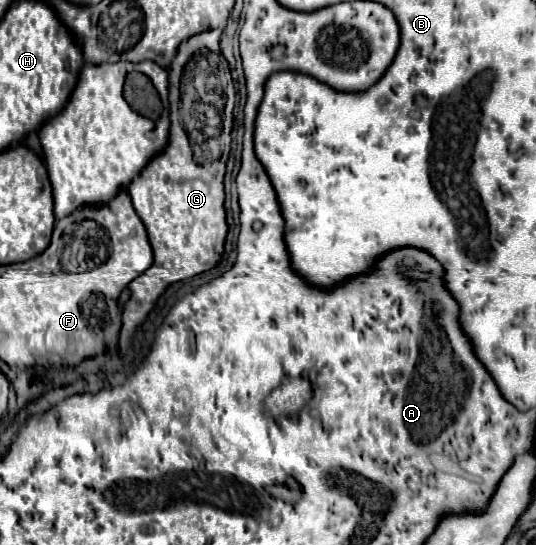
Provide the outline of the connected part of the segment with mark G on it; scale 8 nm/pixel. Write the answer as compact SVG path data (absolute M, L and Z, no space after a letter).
M183 58L175 60L169 66L169 102L171 102L169 142L157 154L157 158L149 160L149 164L133 178L131 186L127 188L131 202L147 228L155 260L151 268L147 268L141 276L131 280L127 286L131 290L131 298L127 300L121 316L123 322L119 334L121 350L127 350L135 334L135 328L145 320L155 300L169 284L211 270L219 262L223 252L223 242L227 236L227 222L225 222L225 208L223 208L223 200L225 200L223 176L225 176L225 164L229 156L229 142L227 142L227 134L219 136L219 150L213 150L213 156L211 158L205 156L203 162L195 160L195 154L191 150L189 138L181 126L181 116L179 116L181 80L183 80L185 66L187 64Z

